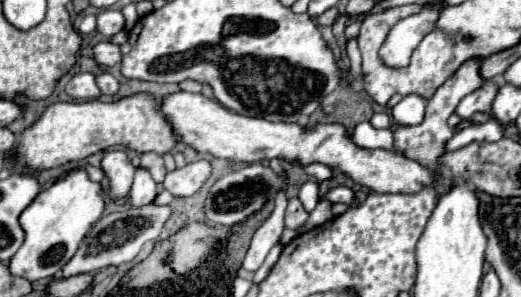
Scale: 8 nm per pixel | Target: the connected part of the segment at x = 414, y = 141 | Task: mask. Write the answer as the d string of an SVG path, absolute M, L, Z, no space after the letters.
M466 61L458 71L456 77L450 77L440 89L434 93L434 97L426 105L426 117L420 125L416 127L398 127L394 131L394 149L414 161L418 161L424 167L438 167L438 159L446 153L446 141L454 135L454 129L448 127L448 117L454 113L456 105L460 103L462 97L468 93L476 91L484 81L480 81L480 73L476 69L480 67L480 61Z

